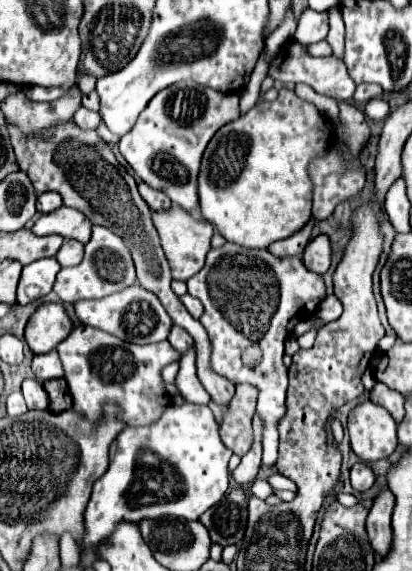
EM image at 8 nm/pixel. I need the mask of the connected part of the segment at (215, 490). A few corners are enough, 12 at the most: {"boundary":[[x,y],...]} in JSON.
{"boundary":[[208,406],[124,428],[84,546],[120,520],[198,520],[228,490]]}

